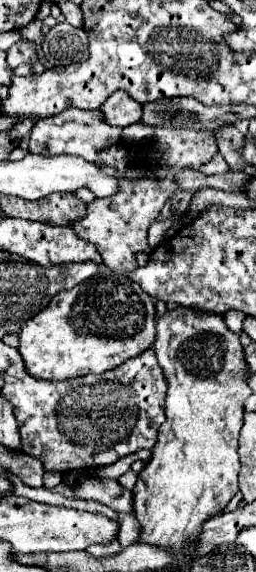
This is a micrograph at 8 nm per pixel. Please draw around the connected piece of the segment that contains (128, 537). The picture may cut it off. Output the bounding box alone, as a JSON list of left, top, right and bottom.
[118,513,140,549]

